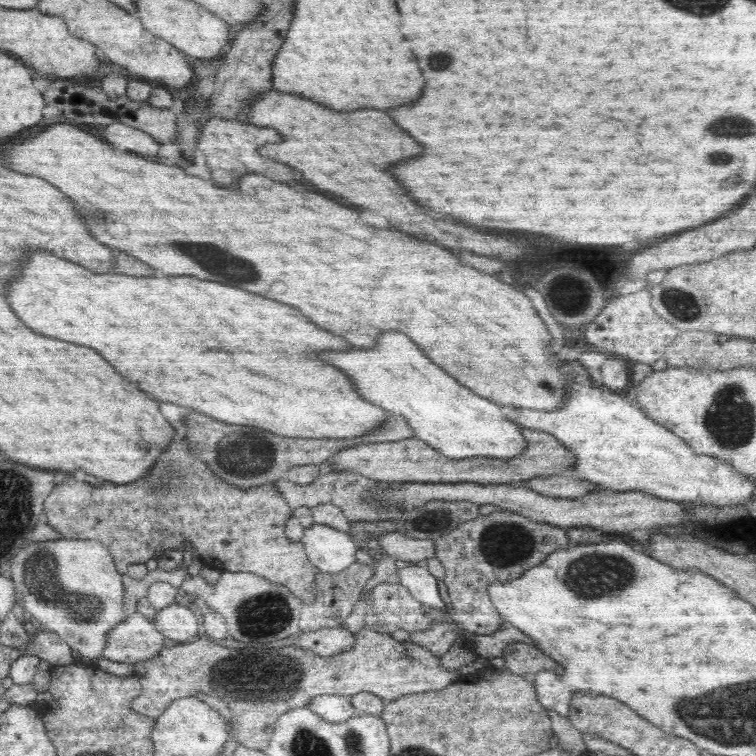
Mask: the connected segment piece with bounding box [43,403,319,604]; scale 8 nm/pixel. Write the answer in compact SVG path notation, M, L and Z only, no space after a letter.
M160 403L159 410L177 432L168 450L154 462L150 474L126 486L104 482L98 488L86 482L78 482L76 486L76 480L68 478L66 482L55 486L46 497L43 513L46 514L48 525L61 534L60 538L96 539L101 542L112 555L114 566L121 575L127 574L127 567L134 563L162 558L162 554L170 554L170 550L182 550L182 546L193 546L204 567L221 572L251 572L267 581L287 586L301 602L314 602L316 596L313 580L319 570L310 562L303 544L290 542L285 535L286 524L292 518L293 510L274 487L275 482L267 482L251 489L240 489L226 483L214 471L206 468L206 462L202 462L202 458L194 458L194 454L190 454L190 438L186 438L180 418L182 407Z

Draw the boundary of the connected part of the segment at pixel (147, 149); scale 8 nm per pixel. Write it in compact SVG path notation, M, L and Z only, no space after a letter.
M120 122L105 126L103 140L120 150L138 153L146 158L155 157L160 150L160 143L152 136Z

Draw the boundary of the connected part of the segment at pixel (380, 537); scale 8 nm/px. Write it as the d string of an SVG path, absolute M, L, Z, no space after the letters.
M378 532L374 537L378 544L396 560L403 560L410 564L419 560L427 560L435 554L435 544L430 540L416 540L406 534L393 532Z

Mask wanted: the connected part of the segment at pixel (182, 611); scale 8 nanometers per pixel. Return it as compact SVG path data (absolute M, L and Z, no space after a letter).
M178 603L166 606L155 614L154 626L165 638L178 643L198 638L198 622L193 608Z

